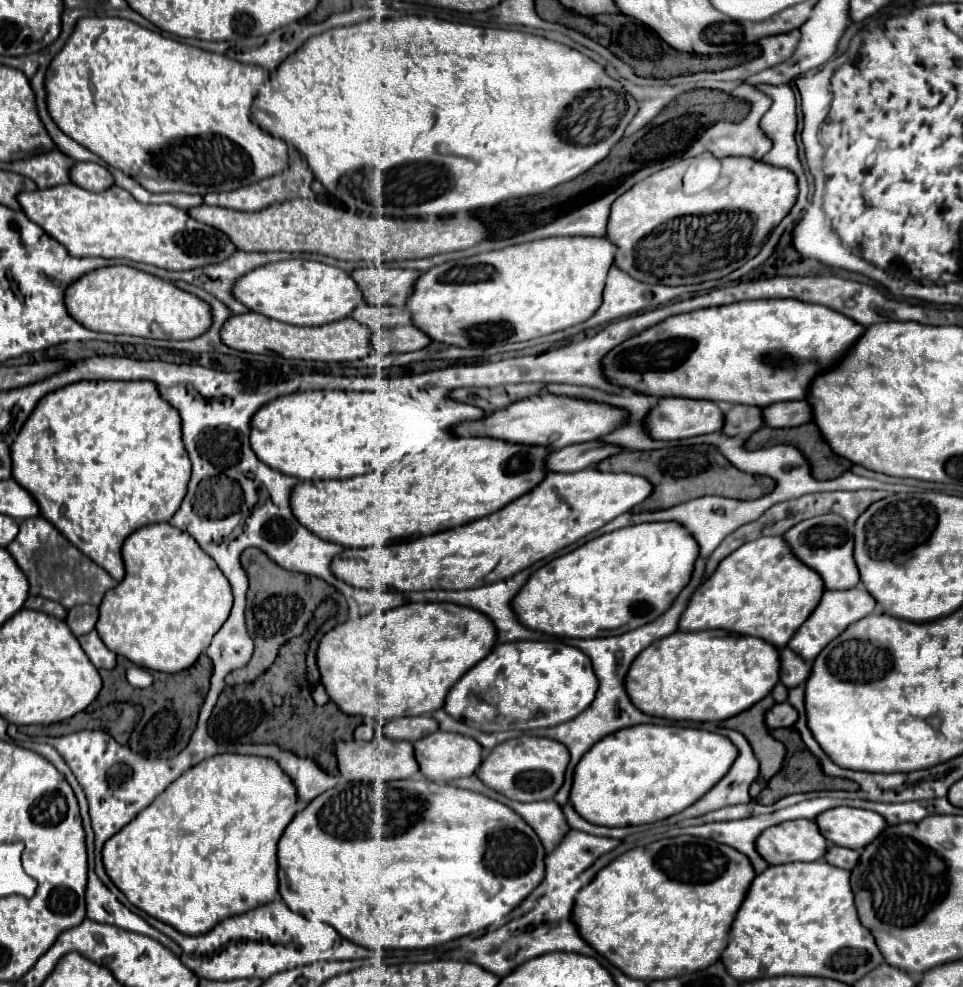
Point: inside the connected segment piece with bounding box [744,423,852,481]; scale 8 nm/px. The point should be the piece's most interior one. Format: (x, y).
(825, 465)

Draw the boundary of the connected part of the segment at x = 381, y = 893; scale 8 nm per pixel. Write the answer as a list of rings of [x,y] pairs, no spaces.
[[[344,779],[338,781],[336,787],[324,791],[318,795],[304,811],[296,813],[290,825],[286,827],[284,835],[278,841],[278,891],[284,903],[294,911],[310,919],[318,919],[322,923],[332,925],[344,939],[368,947],[368,949],[426,949],[436,947],[446,941],[458,939],[462,935],[474,933],[478,929],[488,927],[496,919],[508,915],[514,907],[518,907],[534,887],[540,885],[544,879],[544,847],[538,839],[538,835],[516,815],[510,807],[488,799],[480,793],[458,789],[452,785],[438,785],[428,779],[404,779],[404,781],[388,781],[384,785],[372,785],[370,783],[348,783]]]

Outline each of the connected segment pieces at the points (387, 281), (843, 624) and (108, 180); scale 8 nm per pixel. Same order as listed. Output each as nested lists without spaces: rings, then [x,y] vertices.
[[[364,267],[352,271],[352,279],[360,287],[360,293],[370,305],[376,307],[402,307],[418,275],[418,271],[386,267]]]
[[[852,587],[852,589],[846,589],[846,591],[824,591],[816,611],[812,611],[812,615],[808,617],[808,623],[804,623],[804,627],[800,627],[800,631],[796,631],[796,635],[790,639],[788,647],[792,651],[796,651],[806,663],[812,663],[816,659],[816,655],[832,639],[836,639],[848,625],[852,625],[852,623],[860,621],[862,617],[870,615],[874,611],[874,607],[876,607],[876,601],[862,587]]]
[[[74,163],[70,181],[88,191],[104,191],[104,187],[108,189],[114,183],[108,169],[98,163]]]

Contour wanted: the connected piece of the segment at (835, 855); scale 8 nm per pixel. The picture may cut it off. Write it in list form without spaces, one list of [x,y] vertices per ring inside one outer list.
[[[828,845],[824,859],[826,859],[826,863],[830,863],[830,865],[834,865],[834,867],[852,871],[852,869],[856,867],[856,863],[858,863],[858,853],[852,851],[852,849],[846,849],[846,847]]]

